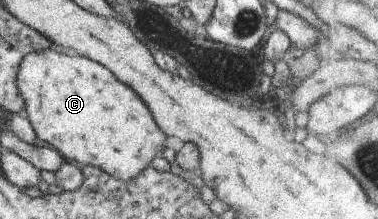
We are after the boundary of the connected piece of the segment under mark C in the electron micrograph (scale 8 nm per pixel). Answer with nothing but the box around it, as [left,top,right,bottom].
[16,46,168,182]

